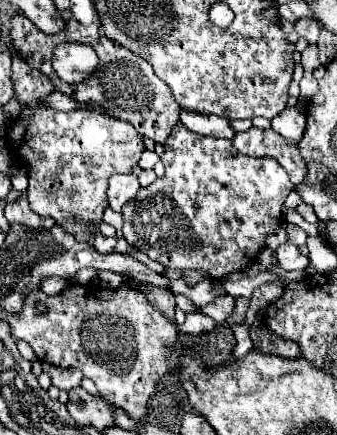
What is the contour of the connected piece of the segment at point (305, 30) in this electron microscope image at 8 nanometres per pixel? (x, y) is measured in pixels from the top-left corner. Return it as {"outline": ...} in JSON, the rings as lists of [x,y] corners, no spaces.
{"outline":[[[309,18],[297,20],[297,22],[295,22],[295,32],[297,32],[299,36],[305,36],[310,45],[317,43],[319,32],[317,32],[317,26],[313,24],[313,20],[309,20]]]}

